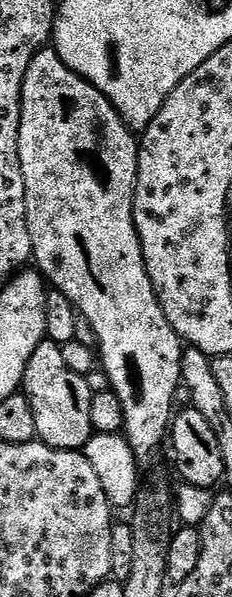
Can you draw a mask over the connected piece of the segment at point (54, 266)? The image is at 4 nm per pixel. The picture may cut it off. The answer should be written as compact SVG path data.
M46 47L39 50L37 54L31 59L31 67L27 67L27 75L23 79L23 87L21 88L21 126L19 127L19 163L21 164L21 170L23 171L23 183L25 184L25 206L27 207L27 227L31 231L31 243L33 244L33 255L32 260L37 261L36 268L39 270L42 278L56 292L64 295L73 305L74 309L77 310L78 314L83 318L84 321L91 325L91 330L95 333L95 339L97 340L96 352L99 354L99 365L103 370L105 368L105 377L109 380L109 385L113 388L113 393L117 396L117 401L121 404L121 417L125 420L125 429L123 429L123 436L129 441L129 445L133 448L134 455L137 460L141 463L146 463L152 459L157 453L157 448L161 444L166 444L167 434L171 429L171 422L175 416L175 408L173 409L173 400L177 397L177 389L179 393L179 386L181 385L181 354L183 352L183 342L181 336L171 327L171 323L167 323L167 319L163 315L163 307L159 303L159 299L155 295L155 287L151 283L151 279L147 275L147 267L145 266L145 260L143 259L143 251L141 250L141 240L137 234L137 228L135 227L135 219L133 218L133 196L135 195L135 187L137 186L137 147L139 141L136 136L131 135L131 130L127 128L123 122L121 122L120 115L115 111L115 107L102 95L98 89L90 83L82 79L78 73L71 71L67 67L67 63L63 63L63 59L57 54L57 50L52 47Z

